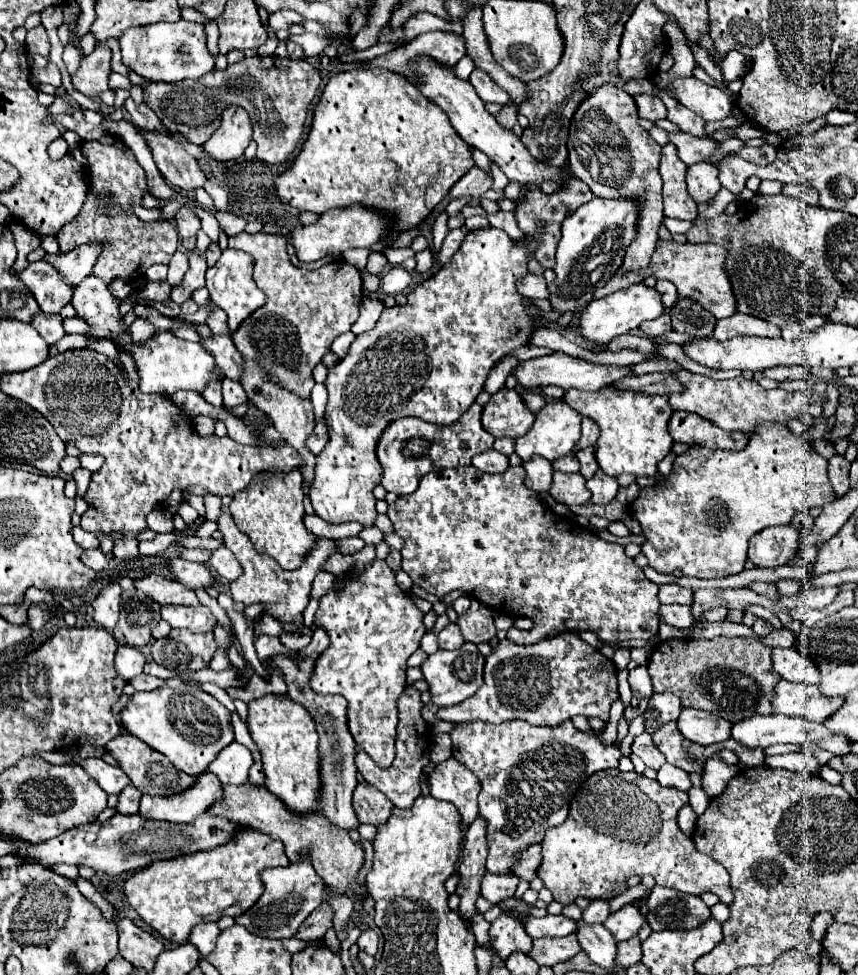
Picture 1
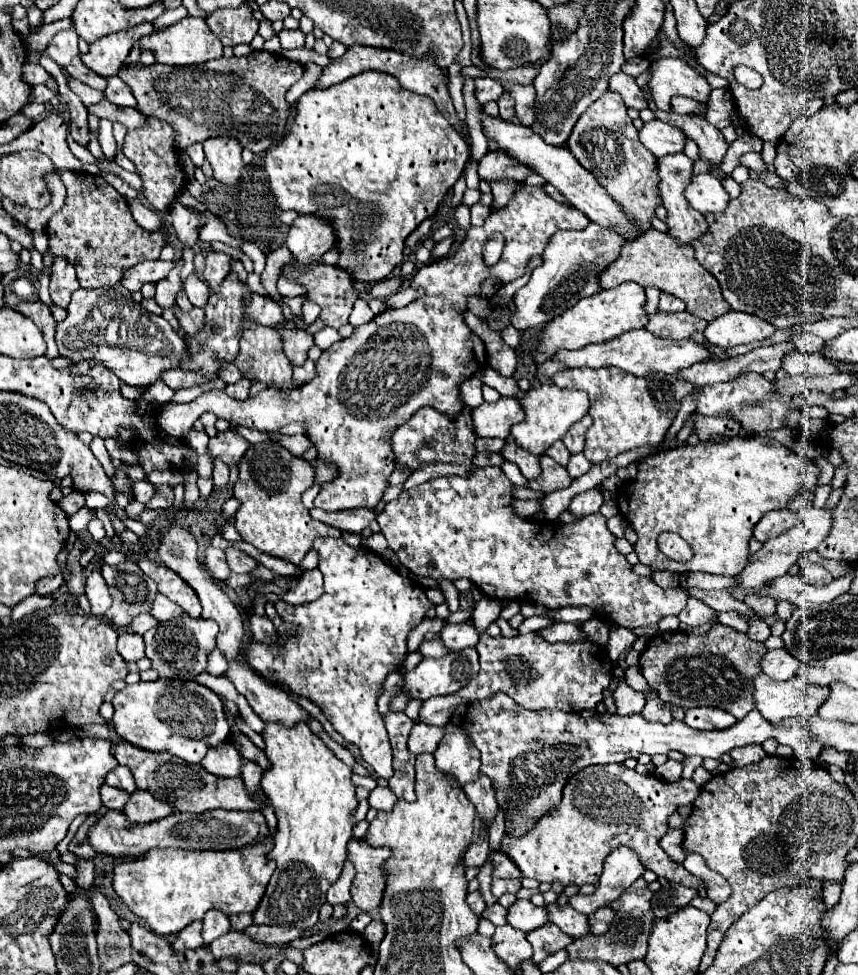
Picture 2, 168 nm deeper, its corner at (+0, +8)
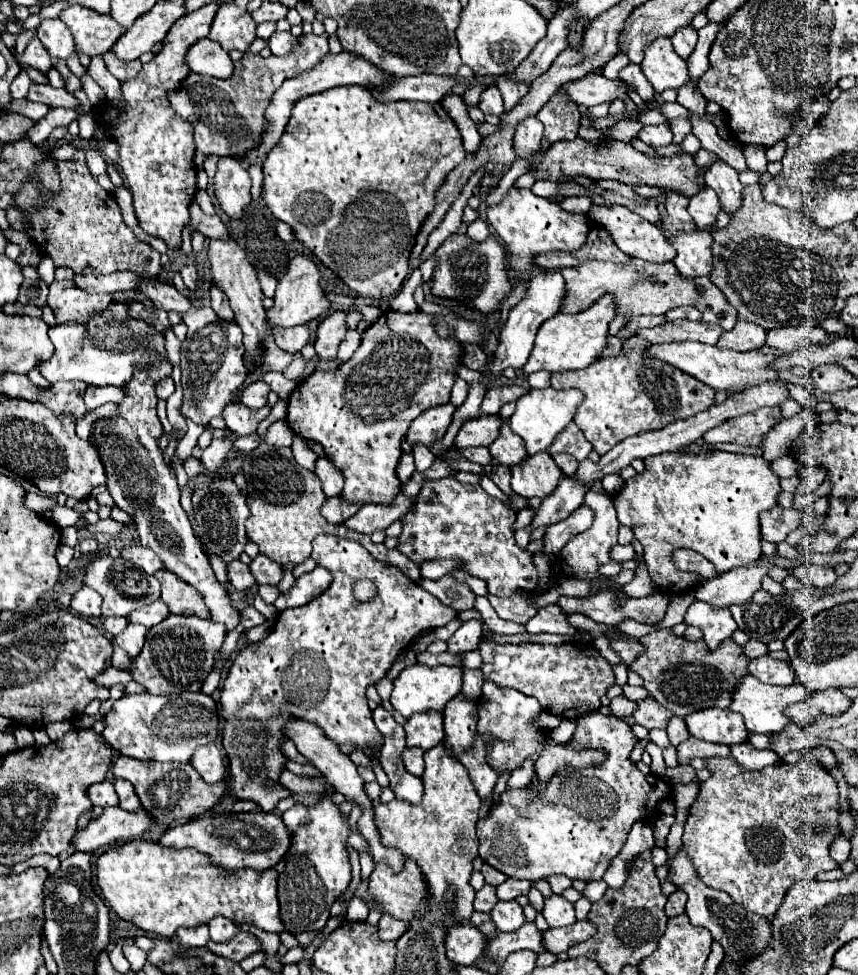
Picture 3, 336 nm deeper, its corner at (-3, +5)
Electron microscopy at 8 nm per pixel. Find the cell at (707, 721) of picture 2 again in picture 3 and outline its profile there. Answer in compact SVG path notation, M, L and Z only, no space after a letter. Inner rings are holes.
M704 709L690 713L686 717L686 725L690 735L710 741L710 743L744 743L748 739L748 729L742 725L742 717L730 709Z

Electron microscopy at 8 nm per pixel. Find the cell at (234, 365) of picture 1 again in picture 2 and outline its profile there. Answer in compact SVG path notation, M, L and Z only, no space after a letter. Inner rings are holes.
M177 308L175 316L187 334L197 334L203 328L203 308L193 308L191 312L183 312Z

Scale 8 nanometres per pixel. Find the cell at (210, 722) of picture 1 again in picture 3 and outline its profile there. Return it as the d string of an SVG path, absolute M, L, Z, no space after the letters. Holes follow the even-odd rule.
M182 691L170 695L124 695L114 701L110 713L104 717L102 737L122 755L144 761L178 761L190 763L194 749L208 745L218 737L218 709L216 701L198 691Z

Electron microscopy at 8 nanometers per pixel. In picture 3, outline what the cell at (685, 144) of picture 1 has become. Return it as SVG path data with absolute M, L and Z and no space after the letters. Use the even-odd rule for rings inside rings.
M650 125L650 127L642 127L638 139L642 139L650 147L666 147L672 143L674 135L668 125Z

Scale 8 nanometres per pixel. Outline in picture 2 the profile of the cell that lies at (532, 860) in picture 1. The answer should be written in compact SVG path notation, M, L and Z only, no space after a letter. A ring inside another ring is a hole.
M501 852L493 854L491 864L493 864L493 874L491 874L493 878L521 878L519 868L511 860L507 862L507 856Z

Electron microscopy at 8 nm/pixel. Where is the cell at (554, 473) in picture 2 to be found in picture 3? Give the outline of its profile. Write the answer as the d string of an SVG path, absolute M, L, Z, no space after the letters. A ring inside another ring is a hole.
M538 453L526 459L524 465L512 467L512 489L522 497L548 497L560 483L564 473L554 463L552 455Z

